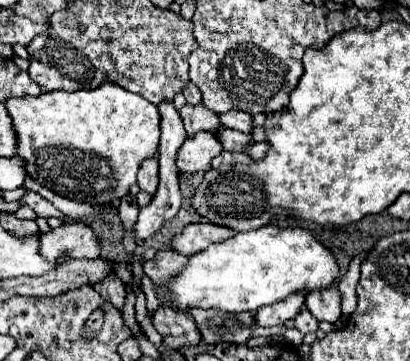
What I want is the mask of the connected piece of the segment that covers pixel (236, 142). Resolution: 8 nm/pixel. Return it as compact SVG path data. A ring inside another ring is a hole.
M219 126L215 130L215 134L217 134L217 140L223 146L223 150L229 150L229 152L233 152L233 150L241 152L251 142L249 134L243 134L243 132L231 130L231 128L223 128L223 126Z

